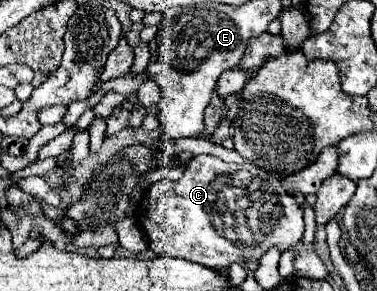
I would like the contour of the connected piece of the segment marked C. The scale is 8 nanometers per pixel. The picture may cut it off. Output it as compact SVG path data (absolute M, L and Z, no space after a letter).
M198 154L194 156L182 178L180 180L160 180L160 182L154 182L150 188L148 188L148 196L144 200L144 206L140 208L140 216L138 216L138 222L140 226L144 228L146 232L146 238L148 238L148 248L156 254L156 256L162 256L162 258L184 258L184 260L190 260L190 262L196 262L196 264L206 264L206 268L218 268L218 272L230 272L230 264L232 262L248 262L248 260L258 260L262 258L262 254L266 254L272 246L276 246L280 252L286 252L290 248L294 248L302 236L304 236L304 220L302 220L302 210L298 206L298 202L288 196L286 192L282 194L276 194L276 192L268 192L266 190L266 174L256 168L256 166L250 166L250 164L232 164L232 162L224 162L220 160L218 156L206 156L206 154Z

